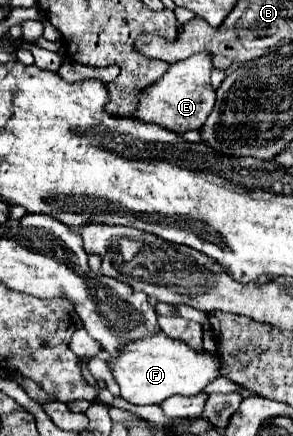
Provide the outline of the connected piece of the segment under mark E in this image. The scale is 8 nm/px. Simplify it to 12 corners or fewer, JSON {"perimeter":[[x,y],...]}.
{"perimeter":[[209,55],[173,63],[139,93],[133,117],[175,133],[215,105]]}

